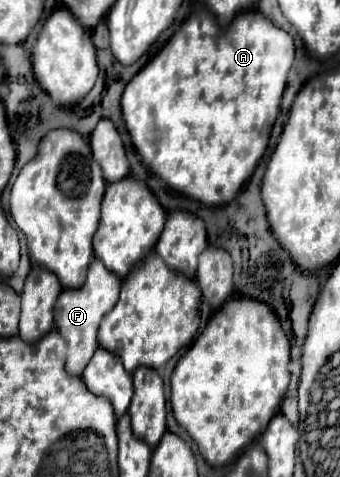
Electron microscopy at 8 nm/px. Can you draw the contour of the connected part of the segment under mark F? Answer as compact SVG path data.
M94 259L88 269L88 279L82 285L82 289L64 289L62 297L58 297L58 305L54 307L54 323L56 323L58 333L68 343L66 371L70 375L80 377L84 367L92 359L94 351L98 349L96 331L98 331L100 319L104 317L104 313L108 313L116 305L120 285L122 285L122 281L118 281L118 277L114 277L114 273L106 273L106 269L102 269L102 261Z

